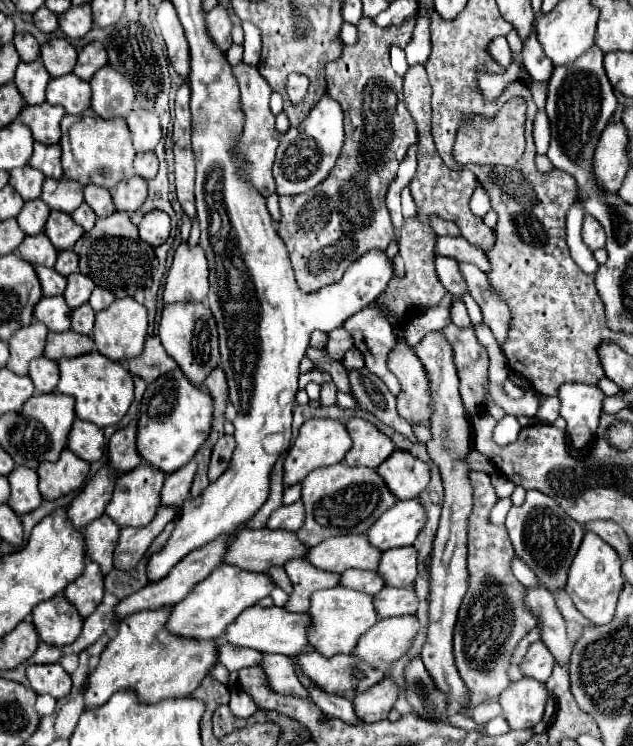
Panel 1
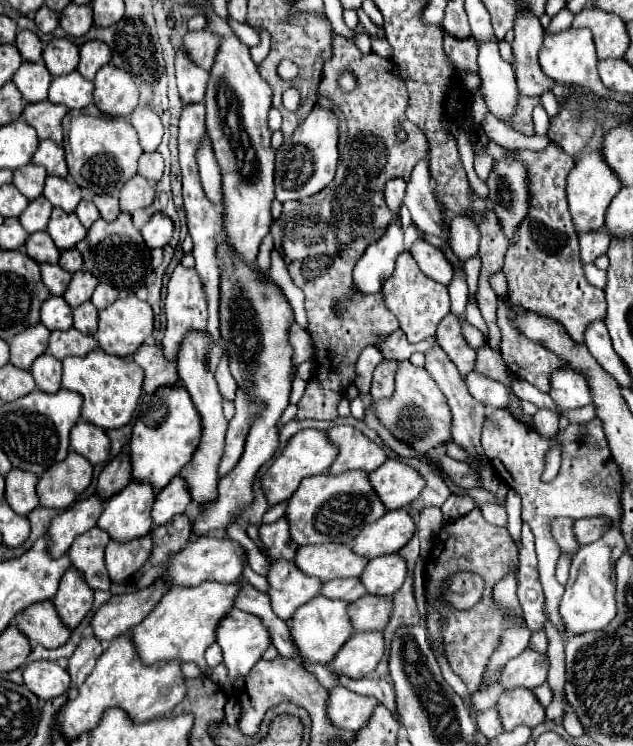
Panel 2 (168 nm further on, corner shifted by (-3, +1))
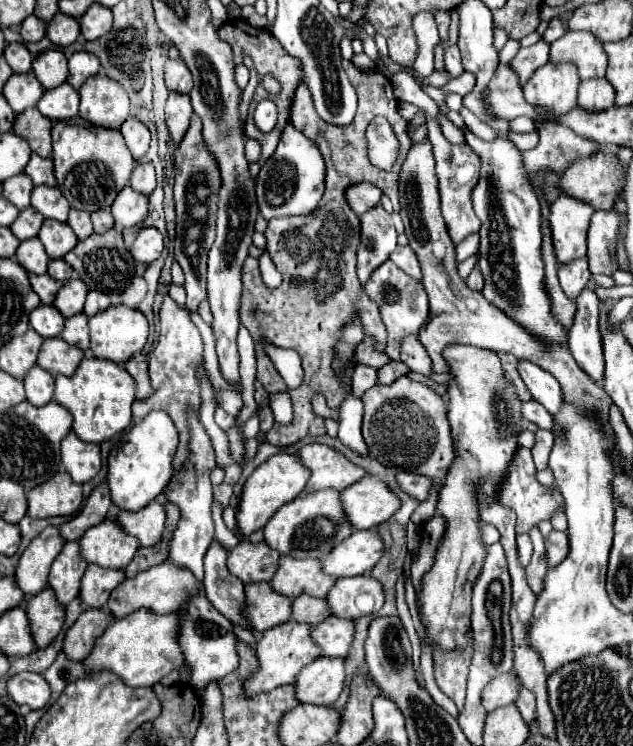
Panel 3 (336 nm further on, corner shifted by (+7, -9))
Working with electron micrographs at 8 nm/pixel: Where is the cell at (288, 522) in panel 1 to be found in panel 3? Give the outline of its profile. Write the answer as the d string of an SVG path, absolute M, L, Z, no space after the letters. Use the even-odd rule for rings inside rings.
M242 539L228 553L228 571L244 583L270 581L278 569L278 561L280 553L276 549L270 549L264 541L250 543L248 539Z

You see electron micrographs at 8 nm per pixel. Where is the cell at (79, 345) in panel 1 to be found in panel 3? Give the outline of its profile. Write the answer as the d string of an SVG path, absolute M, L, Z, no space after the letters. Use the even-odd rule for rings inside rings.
M44 339L38 355L38 365L52 375L72 375L82 361L82 351L78 347L70 347L64 339Z

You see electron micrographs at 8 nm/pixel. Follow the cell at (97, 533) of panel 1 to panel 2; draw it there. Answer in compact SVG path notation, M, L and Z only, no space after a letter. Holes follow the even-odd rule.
M94 527L88 533L76 537L76 541L70 545L66 553L72 567L84 573L84 581L88 581L92 589L108 591L112 585L108 571L104 567L104 547L108 545L108 541L108 533Z

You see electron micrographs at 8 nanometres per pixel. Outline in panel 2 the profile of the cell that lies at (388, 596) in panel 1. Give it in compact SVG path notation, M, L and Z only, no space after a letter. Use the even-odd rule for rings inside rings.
M364 595L348 605L348 617L352 623L354 633L368 633L368 631L382 631L388 623L392 609L392 601L386 597Z

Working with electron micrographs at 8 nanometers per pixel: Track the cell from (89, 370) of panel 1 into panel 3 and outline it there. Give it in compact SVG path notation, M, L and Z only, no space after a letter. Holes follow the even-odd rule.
M82 359L72 377L58 375L54 401L64 405L74 417L74 433L88 443L102 443L124 431L132 423L130 407L136 397L136 383L126 369L104 359Z

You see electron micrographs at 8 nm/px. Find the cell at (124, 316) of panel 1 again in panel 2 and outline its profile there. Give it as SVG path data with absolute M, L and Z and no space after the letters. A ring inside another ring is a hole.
M130 295L100 311L96 335L100 339L100 347L108 355L128 357L144 343L146 337L152 335L152 329L152 307L146 301L140 301L136 295Z

